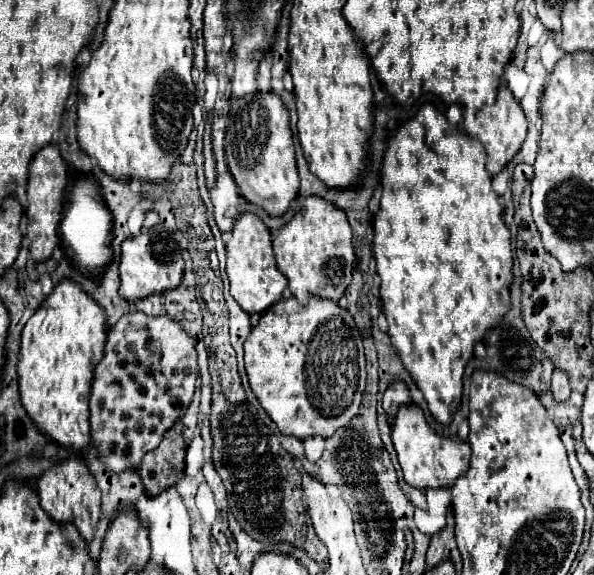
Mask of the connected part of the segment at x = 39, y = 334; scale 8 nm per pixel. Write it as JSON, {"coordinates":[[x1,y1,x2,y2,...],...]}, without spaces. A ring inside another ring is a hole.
{"coordinates":[[63,278,53,292,45,298,39,310,29,318,21,332,19,348,19,392,27,414,37,422,37,428,51,436,65,448,81,452,89,444,89,382,93,378,93,366,101,360,103,342,107,334,105,312,101,306,73,280]]}

